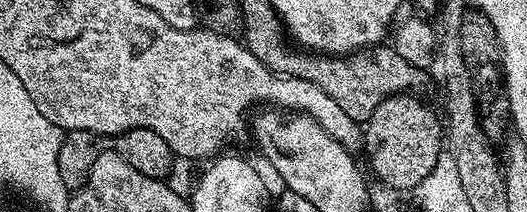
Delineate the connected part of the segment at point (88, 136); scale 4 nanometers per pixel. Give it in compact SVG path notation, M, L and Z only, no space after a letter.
M136 128L128 131L127 134L113 136L99 136L83 130L67 130L63 133L62 147L58 157L60 180L64 180L67 190L73 192L85 184L92 164L96 164L96 160L101 156L103 150L116 152L124 160L128 160L128 164L132 164L132 168L136 168L136 172L144 172L144 176L149 178L165 179L166 173L168 175L171 173L176 157L168 148L168 144L164 144L163 138L156 136L156 132L152 132L152 128Z

